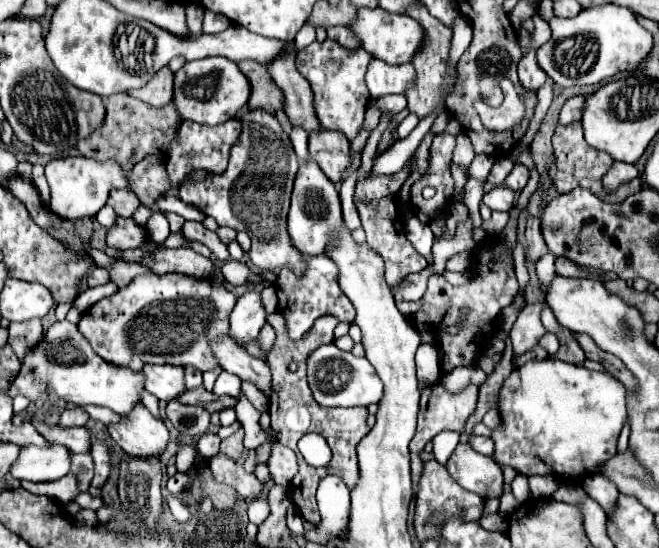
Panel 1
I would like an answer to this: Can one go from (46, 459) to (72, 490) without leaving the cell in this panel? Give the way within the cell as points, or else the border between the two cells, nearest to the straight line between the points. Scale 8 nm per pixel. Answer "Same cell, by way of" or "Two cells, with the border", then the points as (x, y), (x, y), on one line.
Two cells, with the border (21, 481), (49, 482), (52, 480), (59, 480), (60, 478), (62, 478), (62, 476), (66, 476), (68, 472), (71, 472)

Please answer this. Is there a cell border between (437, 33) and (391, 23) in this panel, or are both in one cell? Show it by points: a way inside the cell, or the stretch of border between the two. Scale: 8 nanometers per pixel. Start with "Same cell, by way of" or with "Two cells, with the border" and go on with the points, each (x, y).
Two cells, with the border (407, 14), (414, 18), (416, 22), (419, 22), (422, 28), (424, 28), (424, 32), (427, 33), (426, 46), (412, 60), (412, 63)

